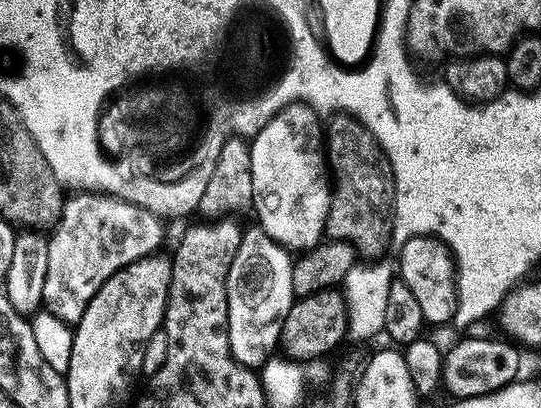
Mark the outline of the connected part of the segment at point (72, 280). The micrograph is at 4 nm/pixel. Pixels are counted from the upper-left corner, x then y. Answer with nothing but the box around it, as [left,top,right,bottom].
[42,192,163,319]

